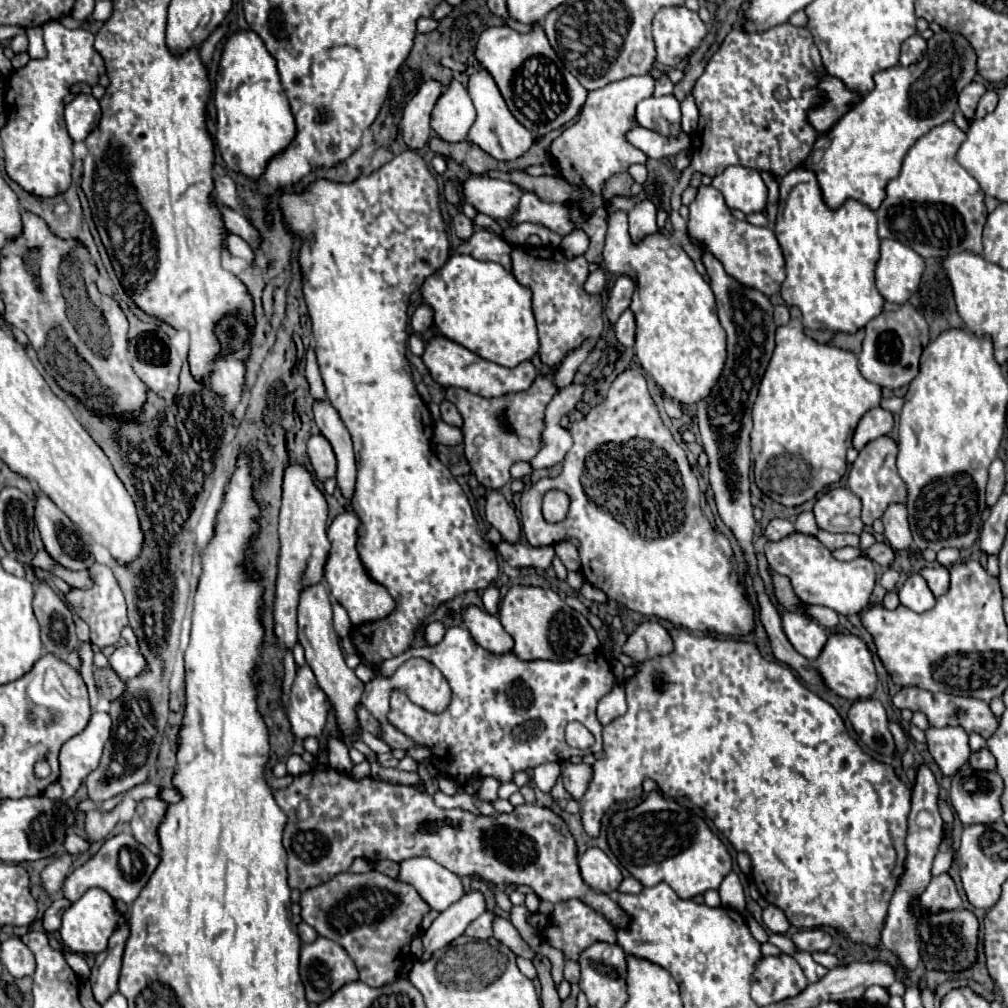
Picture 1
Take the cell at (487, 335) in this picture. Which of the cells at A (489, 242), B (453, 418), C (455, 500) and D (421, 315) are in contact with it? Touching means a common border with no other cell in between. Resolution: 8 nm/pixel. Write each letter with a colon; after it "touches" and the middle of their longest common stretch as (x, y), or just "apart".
A: touches (484, 260)
B: apart
C: touches (434, 271)
D: touches (431, 309)

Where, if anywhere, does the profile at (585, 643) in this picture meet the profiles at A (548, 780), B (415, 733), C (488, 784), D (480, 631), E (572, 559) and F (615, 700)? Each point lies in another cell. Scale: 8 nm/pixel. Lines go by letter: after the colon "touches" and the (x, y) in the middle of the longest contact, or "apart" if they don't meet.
A: apart
B: touches (551, 660)
C: apart
D: touches (505, 631)
E: apart
F: apart

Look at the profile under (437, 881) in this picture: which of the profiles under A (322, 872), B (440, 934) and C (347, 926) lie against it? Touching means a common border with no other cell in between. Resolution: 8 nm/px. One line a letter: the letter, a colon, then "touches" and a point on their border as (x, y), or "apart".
A: touches (437, 863)
B: touches (455, 901)
C: touches (415, 891)

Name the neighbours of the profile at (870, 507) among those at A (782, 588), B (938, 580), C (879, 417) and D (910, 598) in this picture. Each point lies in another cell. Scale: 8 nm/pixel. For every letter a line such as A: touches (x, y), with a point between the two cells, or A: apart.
A: apart
B: apart
C: touches (871, 440)
D: apart

